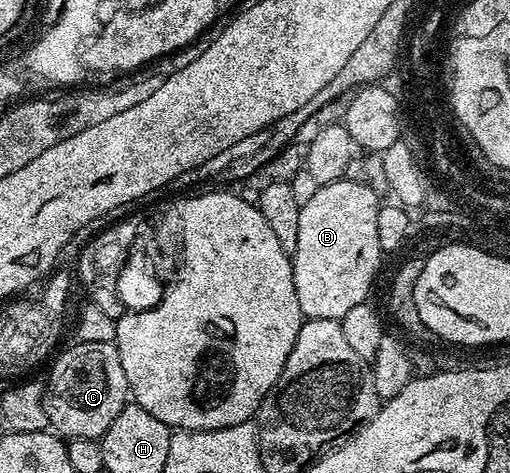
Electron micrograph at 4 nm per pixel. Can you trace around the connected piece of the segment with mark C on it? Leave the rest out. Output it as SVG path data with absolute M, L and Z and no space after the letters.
M77 341L76 346L69 350L64 350L56 358L56 363L52 366L52 371L46 377L44 388L44 403L46 404L46 416L48 425L61 438L95 438L99 439L114 424L114 416L122 412L122 408L130 401L128 392L128 381L126 372L122 372L122 359L118 356L118 348L115 342L106 344L86 344Z

